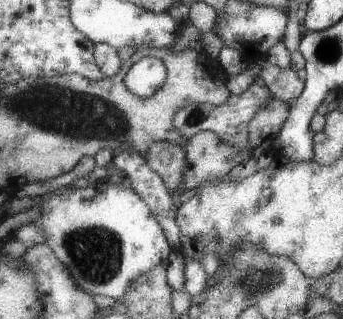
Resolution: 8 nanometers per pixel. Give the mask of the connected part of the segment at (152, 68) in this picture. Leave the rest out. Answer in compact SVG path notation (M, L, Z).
M145 56L135 62L126 73L126 88L140 98L148 98L161 87L167 76L167 65L157 58Z

